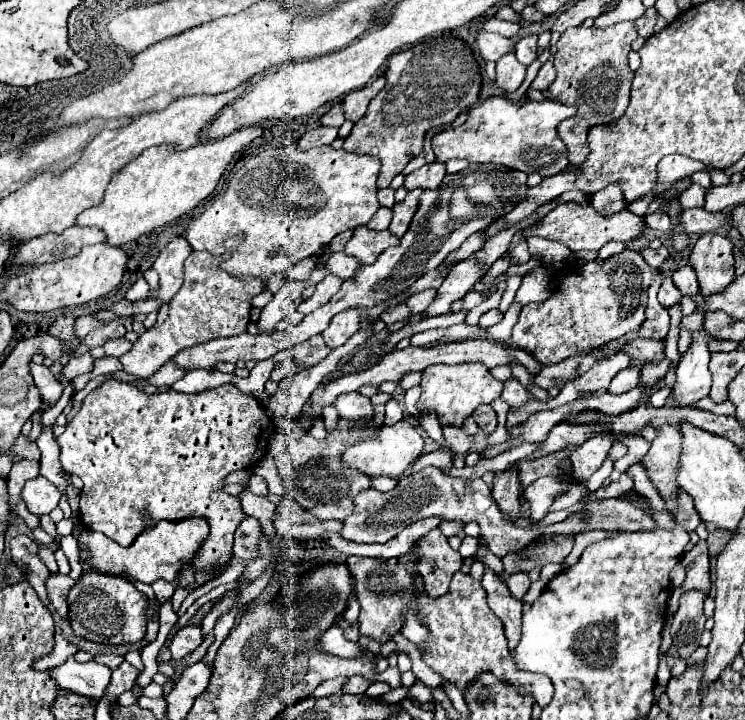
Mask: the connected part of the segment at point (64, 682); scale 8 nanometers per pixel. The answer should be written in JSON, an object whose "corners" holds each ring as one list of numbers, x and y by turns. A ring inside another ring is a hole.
{"corners":[[68,658,58,668,52,668,52,678,60,684,60,688,98,700,110,682,110,674,112,670,104,664,96,664,96,662,80,664,72,658]]}

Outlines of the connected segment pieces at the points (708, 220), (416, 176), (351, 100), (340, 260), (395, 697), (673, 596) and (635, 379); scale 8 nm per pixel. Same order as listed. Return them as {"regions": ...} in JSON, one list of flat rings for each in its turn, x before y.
{"regions":[[[690,208,690,210,682,210,678,214,680,226,682,230,696,232,696,234,706,234,706,232,716,232,720,226,726,224,726,216,724,214,710,214,702,208]],[[432,162,432,164,424,164,422,168,410,172,404,180,404,188,410,192,414,188,428,188,428,190,438,190,442,186,444,180,444,164,440,162]],[[378,76,372,84,368,84,368,86,360,88,360,90,354,90,352,94,348,94,344,98,344,102,342,102,346,118,352,120,352,122,358,122,364,116,364,112,368,108,368,102,384,88,384,84,386,84,386,78]],[[334,252,334,254,328,258,326,264,328,264,328,268,332,270,332,274,340,276,342,280,348,280,348,278,354,274,354,270,360,266,360,262,356,262,356,258,352,258,352,256,344,254,344,252]],[[402,686,400,688,391,689,388,693,382,695,378,699,387,703,399,703,401,700,407,697,409,689]],[[700,540,690,552,682,554,682,564,686,568,686,580,680,588,674,588,668,598,668,616,676,614,676,606,680,602,680,594,688,590,700,590,710,592,710,572,708,572,708,546,704,540]],[[628,366,624,370,620,370,614,378,612,378,612,384,610,384,610,392,614,394,620,394,620,392,628,392,632,388,638,386,640,382,640,366]]]}

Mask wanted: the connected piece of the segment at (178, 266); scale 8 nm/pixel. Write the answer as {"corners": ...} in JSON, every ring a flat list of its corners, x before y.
{"corners":[[176,236,156,258,154,270,160,276,160,288,156,296,162,302,170,302,170,298,176,294,176,290,182,286,182,266,184,260,190,256,192,246,184,242,184,236]]}

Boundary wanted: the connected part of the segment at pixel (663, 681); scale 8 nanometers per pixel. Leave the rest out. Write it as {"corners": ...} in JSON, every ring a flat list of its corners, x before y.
{"corners":[[662,656,661,659,659,660,659,665,658,665,658,671,657,671,657,683,659,685,664,685,668,684,670,678,672,677,670,668,668,667,666,663,666,657]]}

